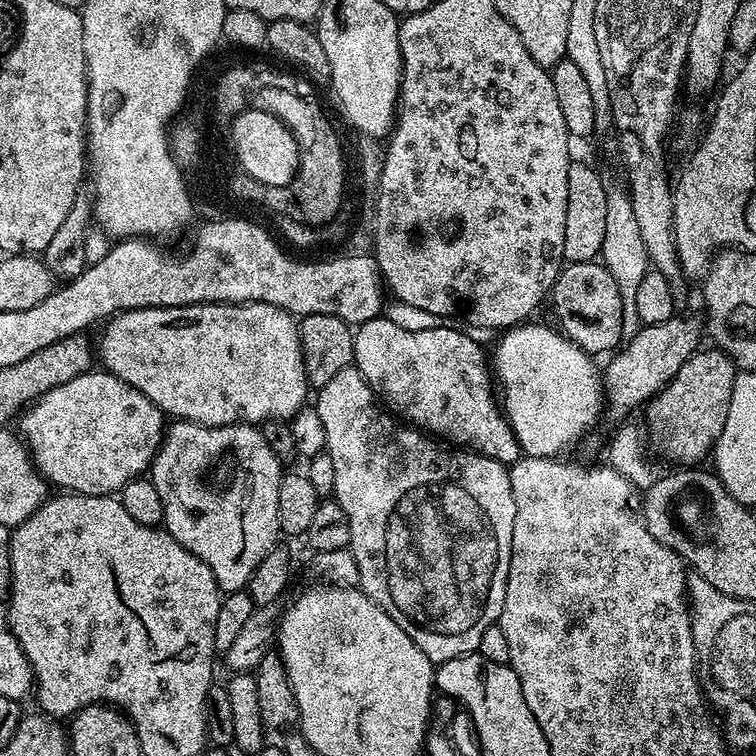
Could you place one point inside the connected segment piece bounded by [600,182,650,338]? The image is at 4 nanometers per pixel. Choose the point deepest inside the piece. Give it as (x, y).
(623, 252)

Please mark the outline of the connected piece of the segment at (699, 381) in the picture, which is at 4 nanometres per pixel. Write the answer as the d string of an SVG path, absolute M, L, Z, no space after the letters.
M708 346L703 350L692 353L692 357L682 362L682 370L672 381L662 389L657 396L653 396L646 405L648 411L648 432L646 428L646 440L660 456L673 460L676 466L696 466L700 459L707 457L716 447L718 438L726 426L726 414L730 414L730 394L734 394L734 382L736 381L737 366L722 349Z

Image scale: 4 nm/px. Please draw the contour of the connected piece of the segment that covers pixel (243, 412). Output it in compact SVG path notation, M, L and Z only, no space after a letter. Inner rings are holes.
M187 304L181 308L132 308L109 319L103 325L104 333L98 340L98 360L113 376L119 376L130 386L137 388L150 402L160 407L160 411L176 420L188 420L191 424L205 424L211 428L221 428L227 424L263 425L265 422L284 422L305 407L304 400L310 396L310 385L306 378L300 330L291 312L283 312L269 304Z

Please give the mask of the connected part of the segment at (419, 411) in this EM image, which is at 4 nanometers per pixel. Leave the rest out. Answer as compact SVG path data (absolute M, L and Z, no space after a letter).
M381 314L359 325L352 341L354 366L376 393L377 401L401 421L449 445L494 458L505 466L511 466L521 459L520 443L516 441L516 435L509 428L508 420L498 407L498 396L494 391L494 380L490 375L486 352L484 356L474 337L467 336L451 326L434 330L402 330L402 326L394 326L394 322L390 322L387 315Z

